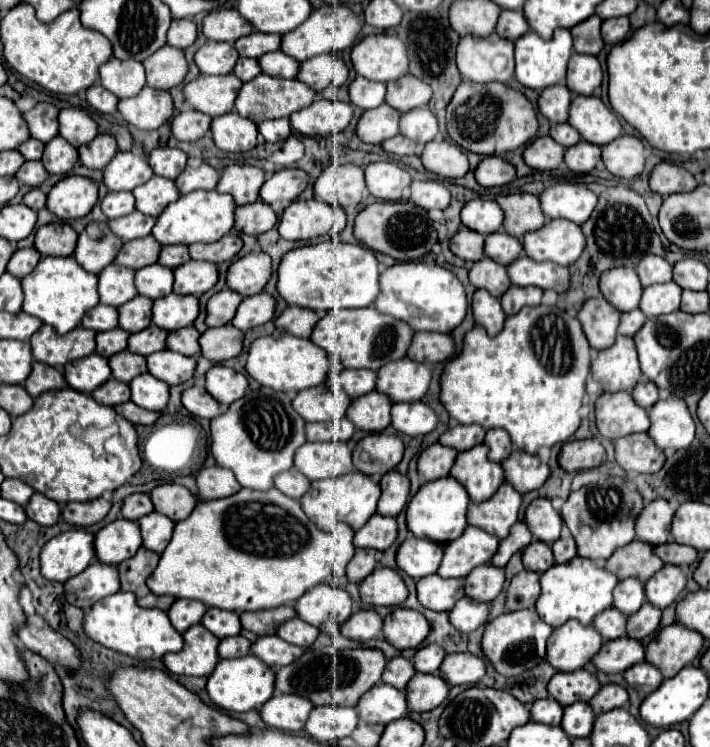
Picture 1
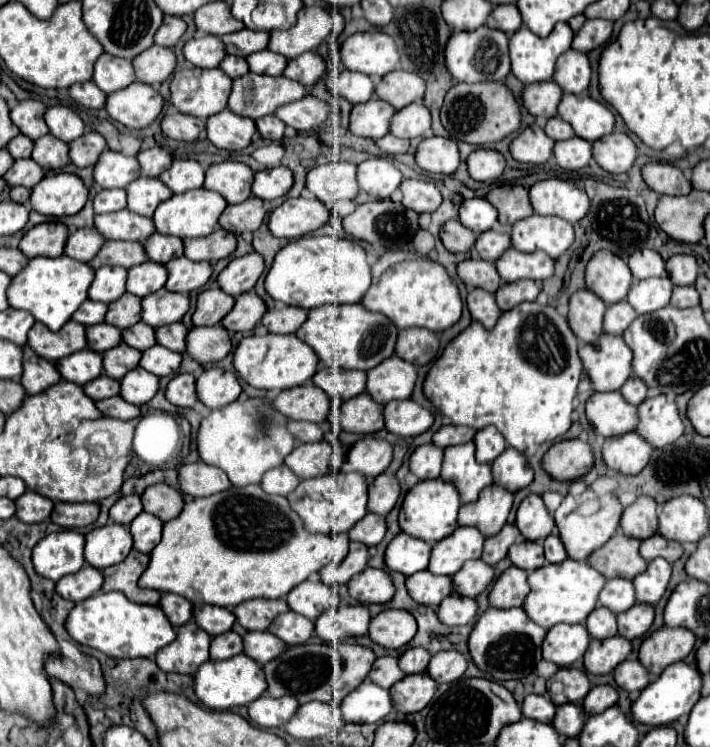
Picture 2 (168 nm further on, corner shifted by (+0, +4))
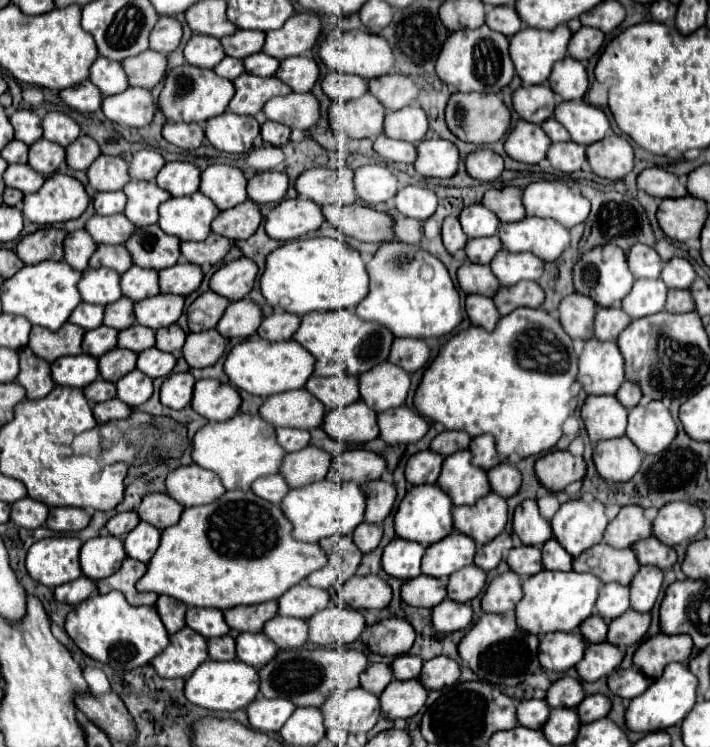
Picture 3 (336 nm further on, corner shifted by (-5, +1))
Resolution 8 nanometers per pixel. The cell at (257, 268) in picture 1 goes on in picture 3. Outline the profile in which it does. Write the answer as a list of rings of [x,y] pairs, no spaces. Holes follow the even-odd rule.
[[[238,258],[224,264],[220,270],[214,272],[210,278],[210,290],[218,296],[232,300],[242,300],[254,286],[258,274],[258,266],[250,258]]]

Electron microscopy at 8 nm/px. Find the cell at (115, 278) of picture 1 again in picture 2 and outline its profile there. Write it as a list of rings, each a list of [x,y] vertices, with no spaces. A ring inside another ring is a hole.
[[[109,265],[99,267],[89,287],[89,299],[101,303],[113,303],[127,291],[125,281],[127,281],[127,269],[109,267]]]

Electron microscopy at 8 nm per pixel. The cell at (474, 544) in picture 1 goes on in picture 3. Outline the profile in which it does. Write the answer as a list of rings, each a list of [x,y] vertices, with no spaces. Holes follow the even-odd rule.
[[[452,532],[446,540],[438,544],[430,544],[426,548],[426,556],[422,558],[422,574],[442,578],[458,572],[460,568],[472,564],[476,552],[476,544],[470,536]]]

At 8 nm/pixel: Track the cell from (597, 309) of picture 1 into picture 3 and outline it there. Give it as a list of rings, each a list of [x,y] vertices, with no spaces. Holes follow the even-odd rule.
[[[582,294],[566,296],[558,306],[558,320],[570,338],[580,340],[592,338],[594,314],[596,314],[596,302]]]

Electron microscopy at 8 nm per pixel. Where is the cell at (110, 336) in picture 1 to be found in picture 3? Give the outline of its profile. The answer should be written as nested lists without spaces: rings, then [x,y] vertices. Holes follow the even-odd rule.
[[[98,326],[94,330],[88,330],[82,340],[82,352],[90,354],[94,358],[100,358],[104,352],[112,350],[118,340],[118,330],[108,326]]]

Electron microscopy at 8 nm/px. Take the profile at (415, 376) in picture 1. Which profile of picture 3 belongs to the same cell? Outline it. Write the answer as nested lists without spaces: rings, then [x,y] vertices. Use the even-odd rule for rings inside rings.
[[[390,362],[378,364],[378,368],[372,368],[370,372],[366,372],[366,376],[360,376],[358,380],[360,398],[362,402],[366,402],[368,408],[374,408],[374,412],[402,406],[410,388],[408,372]]]

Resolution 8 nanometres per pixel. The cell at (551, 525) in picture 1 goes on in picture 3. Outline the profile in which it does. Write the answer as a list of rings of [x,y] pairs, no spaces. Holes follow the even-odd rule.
[[[524,500],[516,506],[512,516],[512,528],[526,546],[542,546],[546,540],[552,538],[550,522],[540,516],[536,500]]]

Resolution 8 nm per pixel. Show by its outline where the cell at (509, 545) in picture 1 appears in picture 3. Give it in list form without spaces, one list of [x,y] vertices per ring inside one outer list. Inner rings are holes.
[[[502,532],[502,534],[498,534],[494,540],[490,540],[488,544],[476,548],[474,564],[476,564],[478,568],[482,568],[482,570],[488,572],[488,570],[492,570],[492,568],[498,566],[498,562],[500,562],[502,556],[504,556],[504,552],[510,550],[510,548],[512,548],[512,538],[510,538],[506,532]]]

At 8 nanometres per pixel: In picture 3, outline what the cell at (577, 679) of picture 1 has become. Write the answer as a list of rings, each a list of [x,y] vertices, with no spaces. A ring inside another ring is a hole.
[[[562,676],[556,682],[550,684],[546,692],[546,702],[550,708],[576,708],[584,698],[584,690],[580,686],[580,680]]]

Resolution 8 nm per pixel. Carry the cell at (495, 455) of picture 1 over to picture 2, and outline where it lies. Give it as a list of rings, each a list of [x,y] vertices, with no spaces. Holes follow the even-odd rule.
[[[485,427],[479,429],[475,435],[475,447],[477,447],[477,461],[479,463],[491,463],[493,459],[497,459],[503,451],[505,451],[505,439],[501,437],[501,433],[493,427]]]

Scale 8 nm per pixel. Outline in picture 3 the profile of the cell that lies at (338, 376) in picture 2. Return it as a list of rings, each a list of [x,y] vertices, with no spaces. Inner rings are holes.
[[[342,364],[340,376],[310,376],[306,382],[306,390],[318,398],[326,410],[345,408],[360,398],[358,392],[358,376],[346,374],[346,366]]]

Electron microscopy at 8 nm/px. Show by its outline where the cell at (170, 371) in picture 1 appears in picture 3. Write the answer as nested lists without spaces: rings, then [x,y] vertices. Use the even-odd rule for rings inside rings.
[[[148,348],[138,354],[136,368],[150,378],[164,378],[172,372],[174,364],[176,364],[176,358],[172,354],[162,352],[158,348]]]

